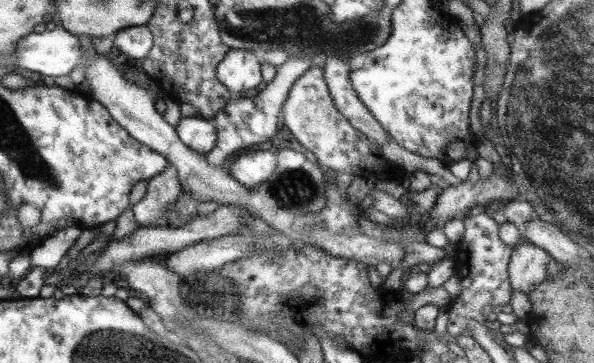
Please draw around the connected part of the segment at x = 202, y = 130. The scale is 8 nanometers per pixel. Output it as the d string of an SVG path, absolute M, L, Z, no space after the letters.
M180 117L176 124L177 137L189 149L207 153L216 145L217 134L211 121L196 117Z

